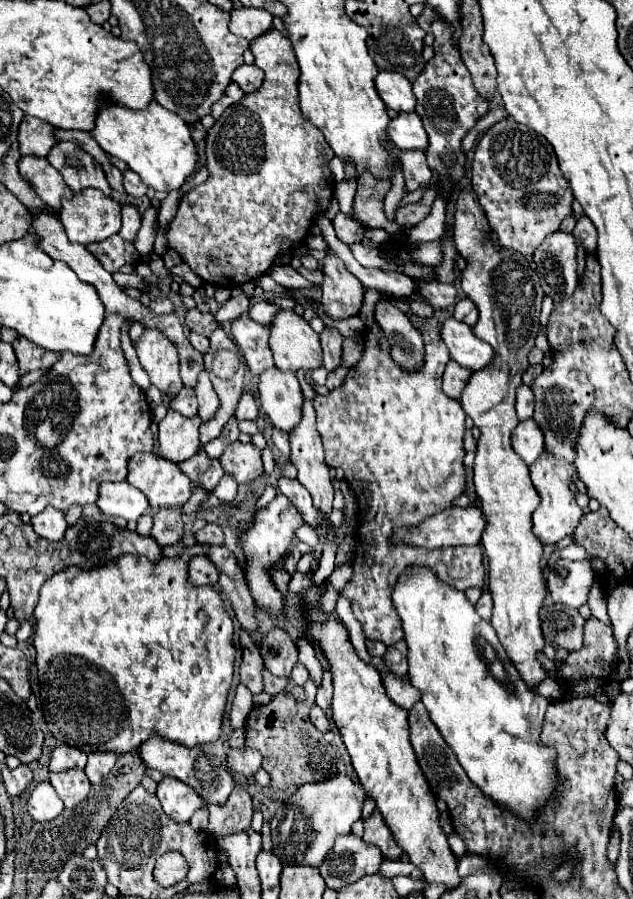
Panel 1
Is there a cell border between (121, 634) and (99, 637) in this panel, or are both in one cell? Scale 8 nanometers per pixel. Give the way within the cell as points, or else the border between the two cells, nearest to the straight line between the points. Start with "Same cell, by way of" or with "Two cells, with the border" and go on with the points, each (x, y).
Same cell, by way of (110, 630)

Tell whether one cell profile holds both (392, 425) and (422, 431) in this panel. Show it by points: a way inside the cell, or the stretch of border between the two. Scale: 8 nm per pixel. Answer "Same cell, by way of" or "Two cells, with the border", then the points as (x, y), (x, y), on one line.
Same cell, by way of (405, 434)

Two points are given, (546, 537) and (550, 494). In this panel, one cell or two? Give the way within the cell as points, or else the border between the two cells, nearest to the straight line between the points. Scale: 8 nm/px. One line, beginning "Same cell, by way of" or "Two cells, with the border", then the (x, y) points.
Same cell, by way of (544, 533), (556, 500)

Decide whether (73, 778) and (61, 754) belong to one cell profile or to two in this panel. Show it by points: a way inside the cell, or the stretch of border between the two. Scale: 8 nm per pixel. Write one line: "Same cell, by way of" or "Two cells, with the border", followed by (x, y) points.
Two cells, with the border (48, 772), (59, 773), (73, 768), (80, 768), (84, 770)

